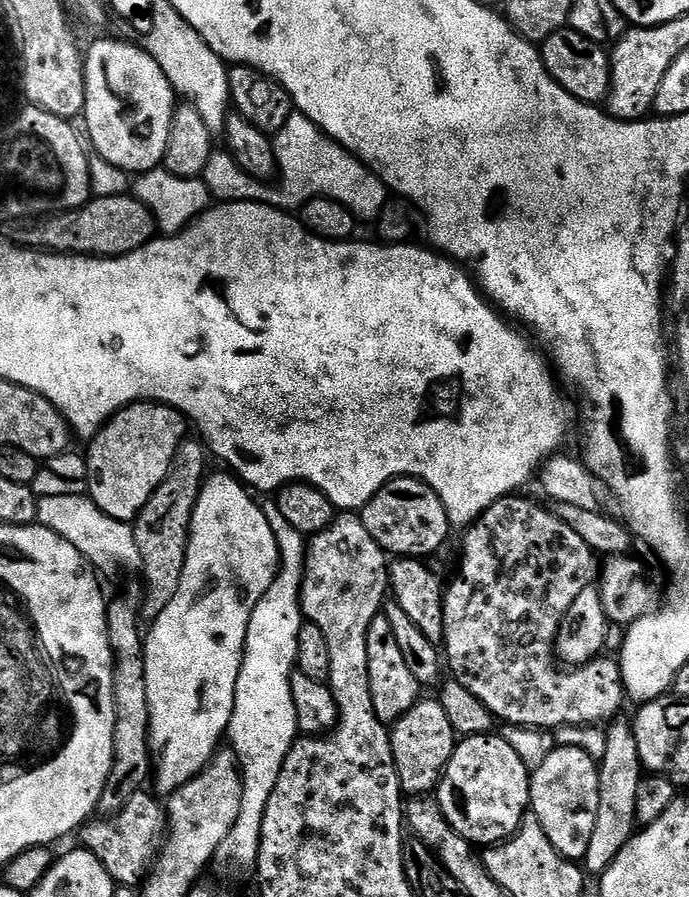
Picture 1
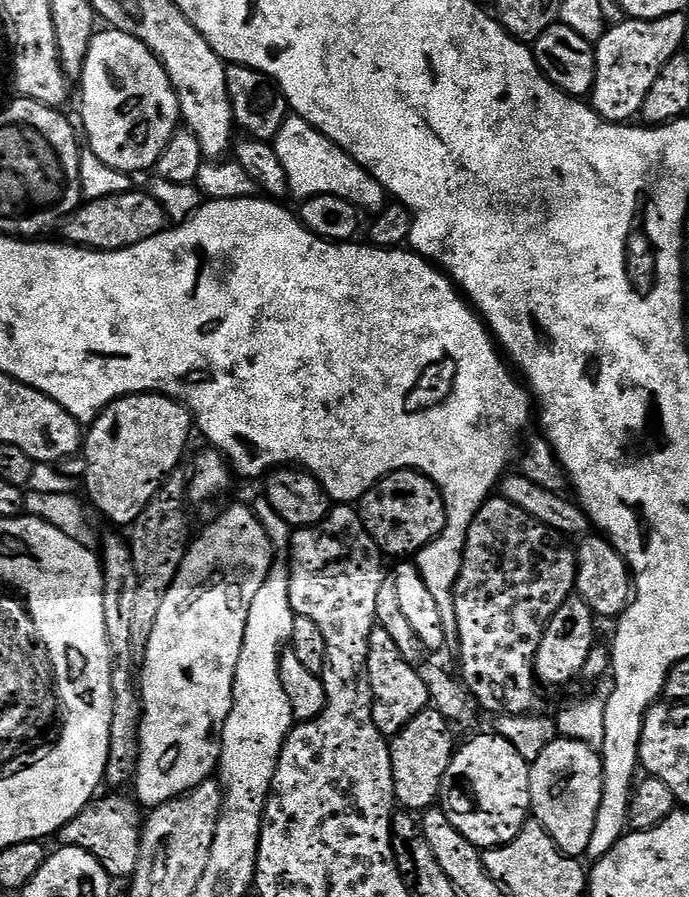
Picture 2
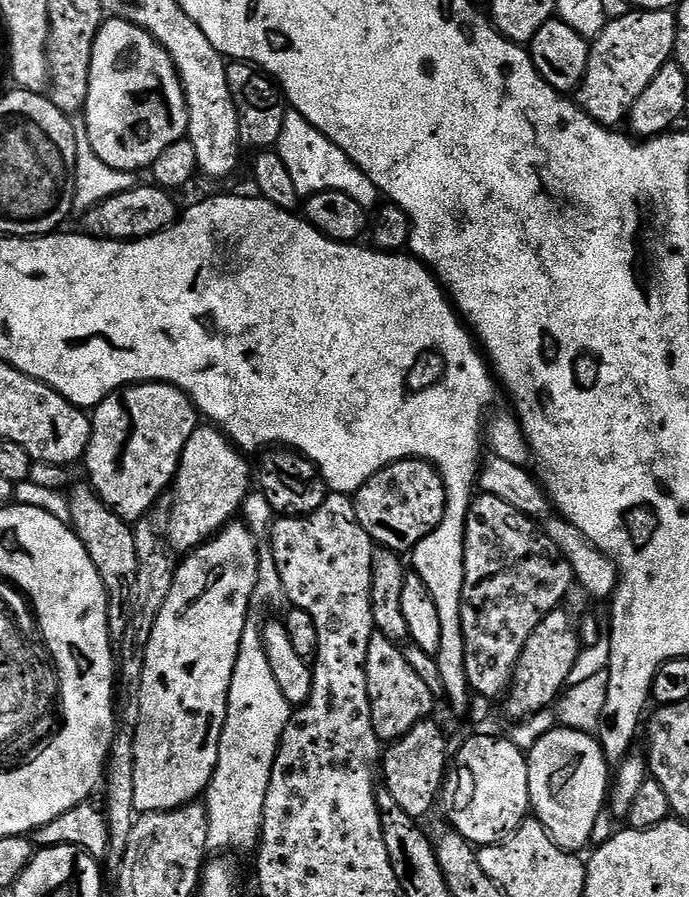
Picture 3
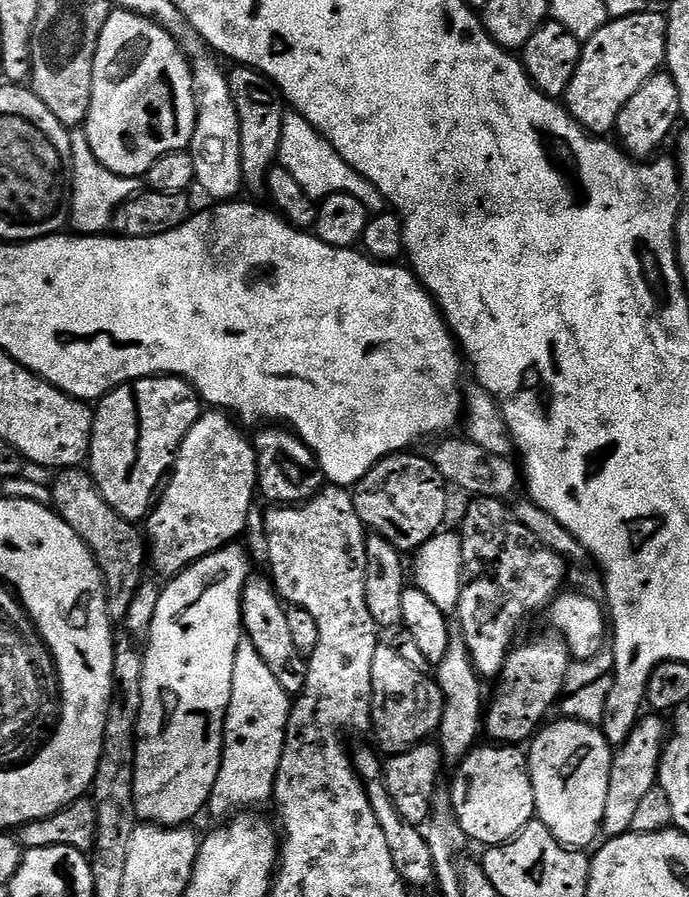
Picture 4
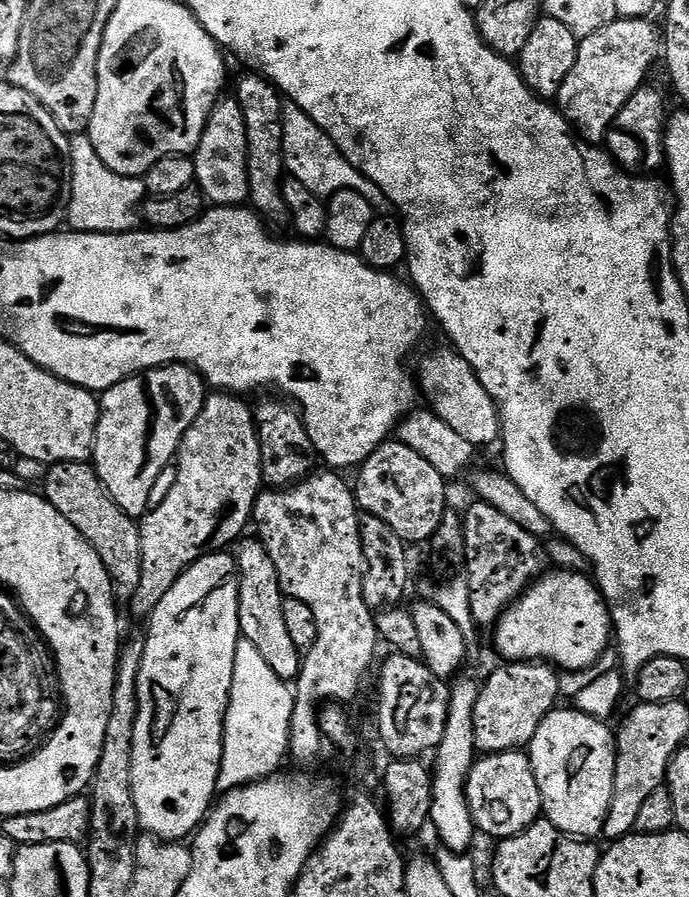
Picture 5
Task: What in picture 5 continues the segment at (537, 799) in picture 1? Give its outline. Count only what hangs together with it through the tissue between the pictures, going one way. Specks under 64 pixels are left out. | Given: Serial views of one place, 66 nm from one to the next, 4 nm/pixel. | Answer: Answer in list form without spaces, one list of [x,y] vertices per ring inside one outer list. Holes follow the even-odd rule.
[[[557,707],[544,721],[542,726],[538,726],[538,734],[534,734],[531,744],[528,745],[526,751],[528,758],[532,762],[532,769],[534,770],[534,778],[538,782],[538,790],[544,799],[544,807],[542,809],[543,815],[549,822],[556,827],[564,835],[573,838],[596,838],[604,831],[604,823],[606,822],[606,814],[610,810],[610,802],[612,801],[612,791],[614,790],[614,774],[616,773],[616,737],[613,729],[608,729],[609,725],[602,720],[596,720],[594,717],[587,716],[585,713],[573,710],[571,707],[563,708]]]

